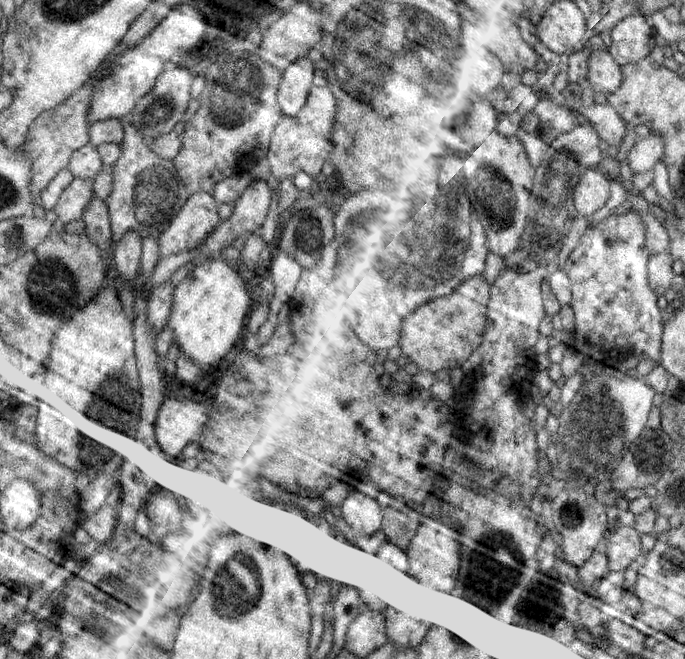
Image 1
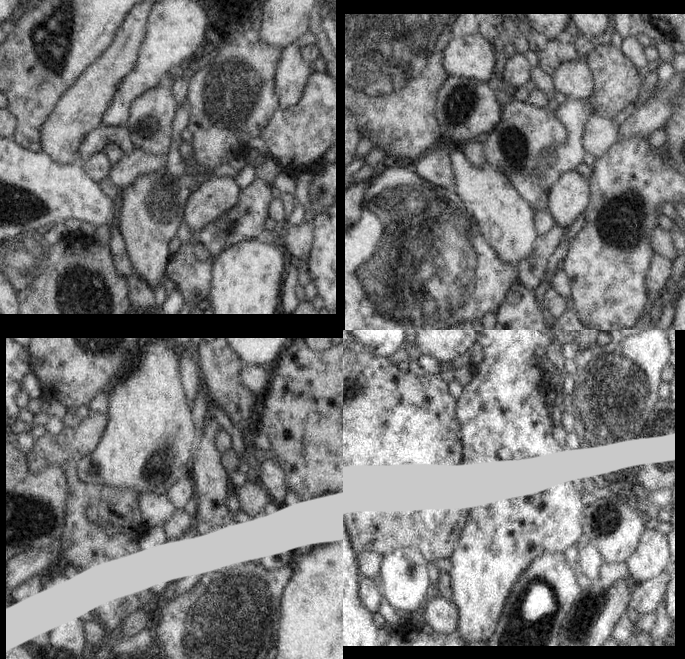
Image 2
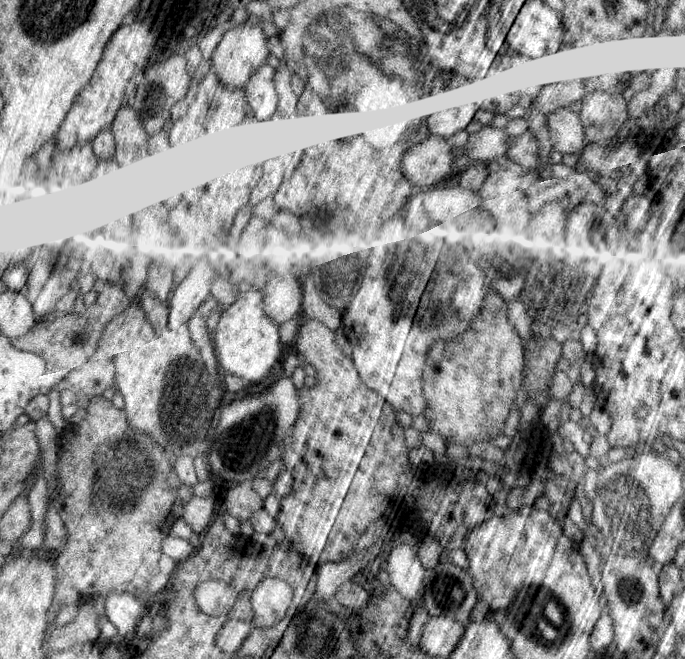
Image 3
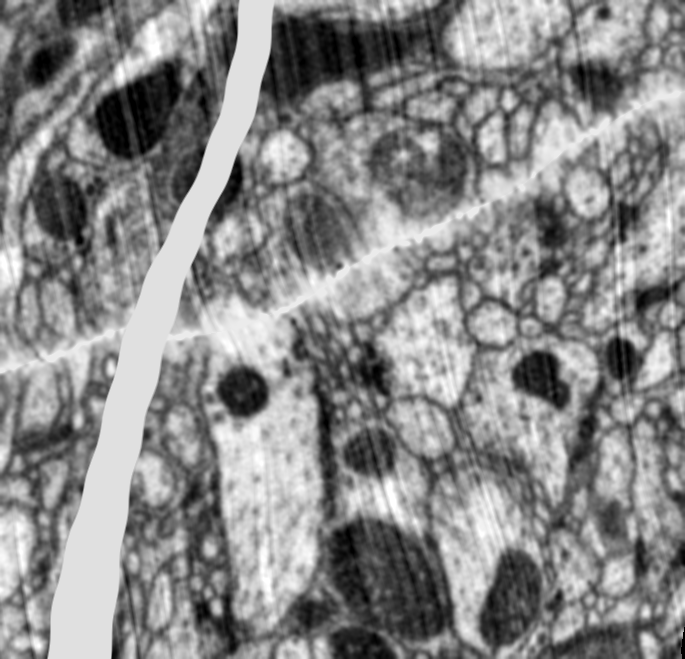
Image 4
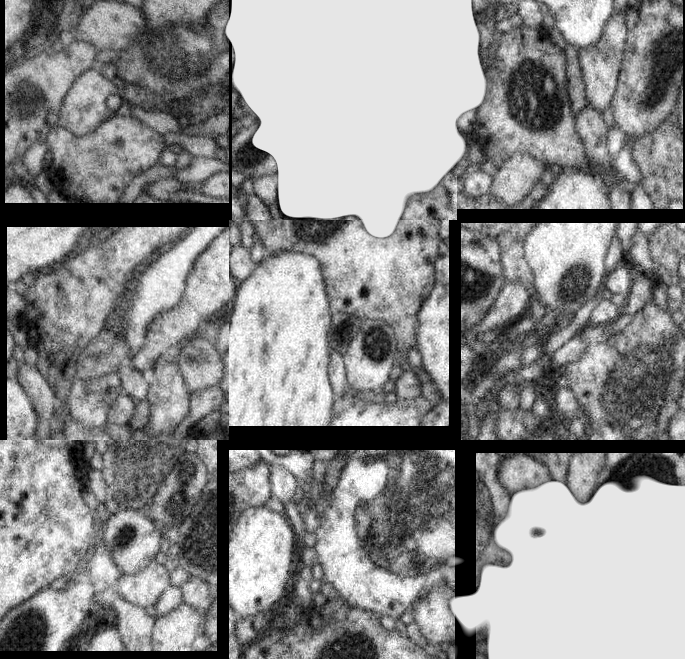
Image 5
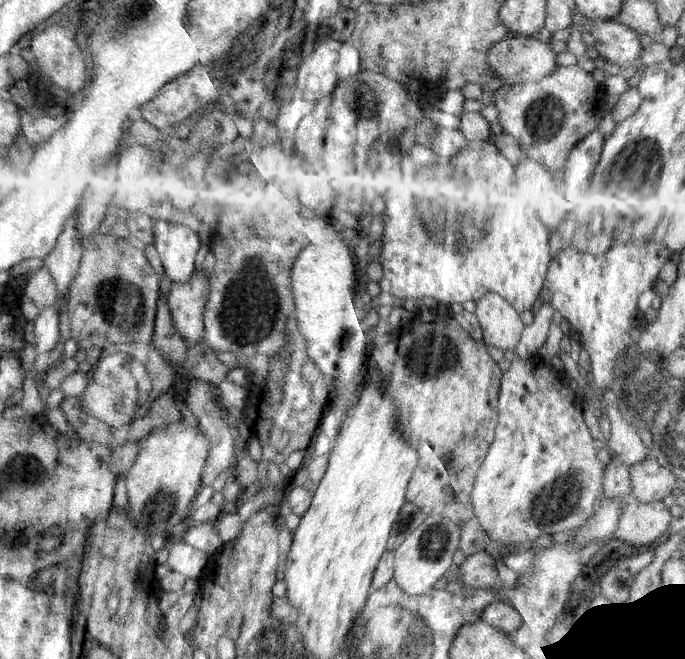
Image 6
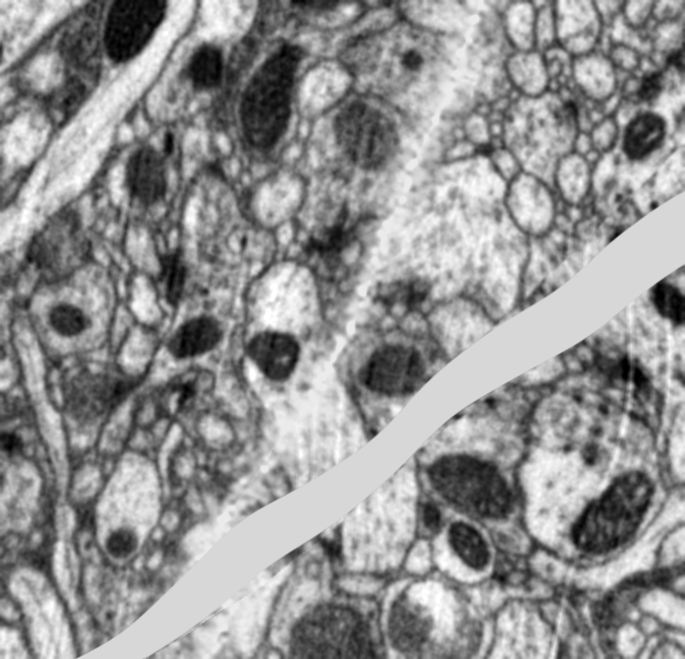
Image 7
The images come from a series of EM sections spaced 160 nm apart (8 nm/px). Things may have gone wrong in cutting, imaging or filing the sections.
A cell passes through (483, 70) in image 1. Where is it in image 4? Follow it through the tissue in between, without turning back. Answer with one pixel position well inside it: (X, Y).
(492, 133)

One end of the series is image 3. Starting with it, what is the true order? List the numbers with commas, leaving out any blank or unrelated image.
3, 1, 2, 5, 6, 7, 4

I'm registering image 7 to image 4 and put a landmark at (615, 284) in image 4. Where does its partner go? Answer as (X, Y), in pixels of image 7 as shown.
(640, 170)

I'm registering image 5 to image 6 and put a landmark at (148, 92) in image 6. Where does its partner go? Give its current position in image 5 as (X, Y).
(149, 331)

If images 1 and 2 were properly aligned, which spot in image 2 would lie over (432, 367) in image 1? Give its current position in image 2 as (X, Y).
(433, 370)

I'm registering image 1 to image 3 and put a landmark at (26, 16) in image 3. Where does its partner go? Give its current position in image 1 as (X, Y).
(36, 7)

